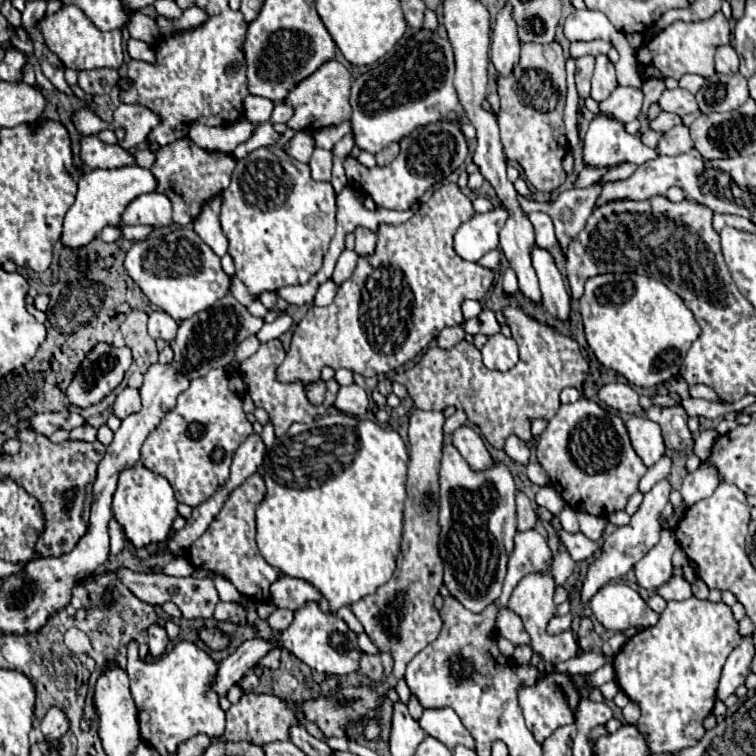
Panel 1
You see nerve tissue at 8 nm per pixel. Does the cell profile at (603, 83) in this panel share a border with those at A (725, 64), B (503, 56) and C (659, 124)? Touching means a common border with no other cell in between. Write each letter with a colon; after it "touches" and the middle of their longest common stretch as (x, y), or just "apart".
A: apart
B: apart
C: apart

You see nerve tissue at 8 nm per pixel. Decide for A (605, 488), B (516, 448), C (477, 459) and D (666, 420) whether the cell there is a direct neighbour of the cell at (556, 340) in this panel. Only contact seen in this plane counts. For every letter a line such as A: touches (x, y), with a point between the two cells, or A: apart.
A: touches (556, 412)
B: touches (516, 436)
C: touches (479, 433)
D: apart

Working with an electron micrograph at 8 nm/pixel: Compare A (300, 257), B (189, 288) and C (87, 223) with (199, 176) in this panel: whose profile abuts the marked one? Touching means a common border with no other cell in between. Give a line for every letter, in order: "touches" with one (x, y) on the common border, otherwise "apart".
A: touches (230, 178)
B: touches (182, 226)
C: touches (154, 178)

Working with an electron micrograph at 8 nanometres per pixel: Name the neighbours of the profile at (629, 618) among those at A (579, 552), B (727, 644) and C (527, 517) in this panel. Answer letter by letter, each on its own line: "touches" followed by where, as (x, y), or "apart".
A: apart
B: touches (653, 624)
C: apart

